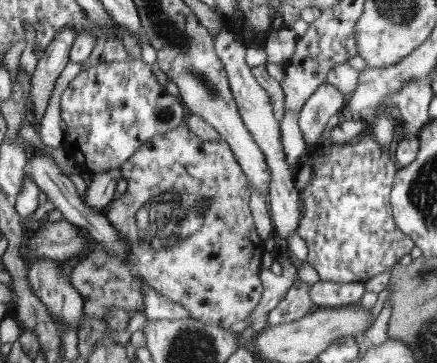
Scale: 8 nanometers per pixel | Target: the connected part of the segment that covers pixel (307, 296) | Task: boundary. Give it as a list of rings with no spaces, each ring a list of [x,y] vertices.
[[[296,275],[278,307],[269,313],[268,323],[272,326],[291,322],[294,319],[300,319],[301,316],[310,315],[316,310],[318,306],[311,298],[311,287]]]

